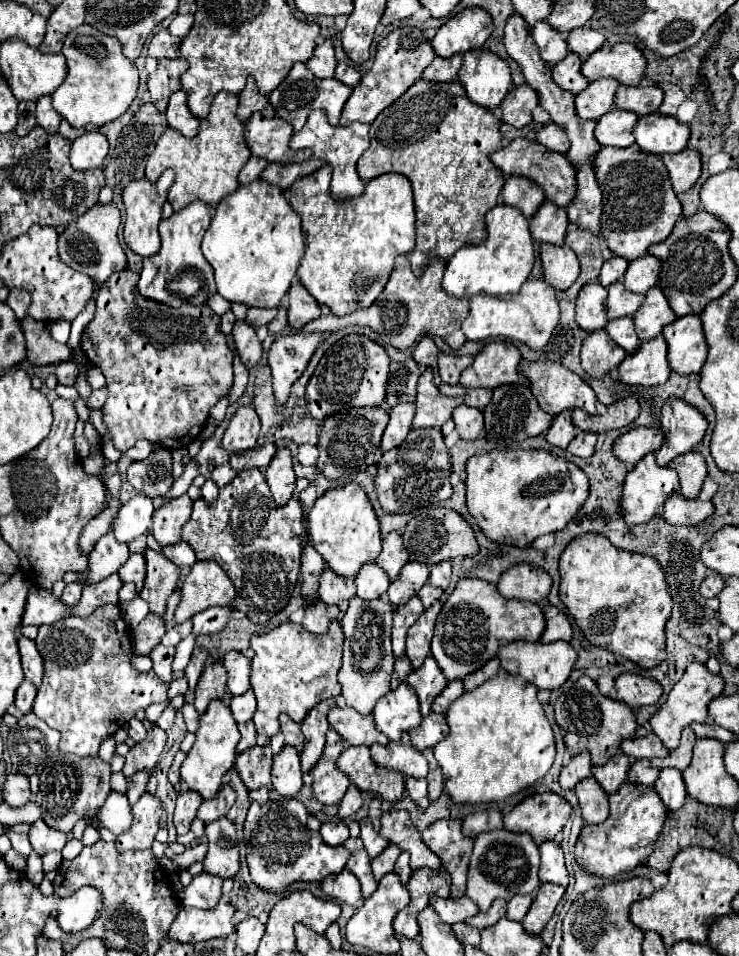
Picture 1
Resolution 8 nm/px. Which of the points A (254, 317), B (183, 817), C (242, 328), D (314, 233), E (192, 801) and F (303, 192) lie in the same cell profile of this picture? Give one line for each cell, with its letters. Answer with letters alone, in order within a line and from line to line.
A
B E
C
D F

